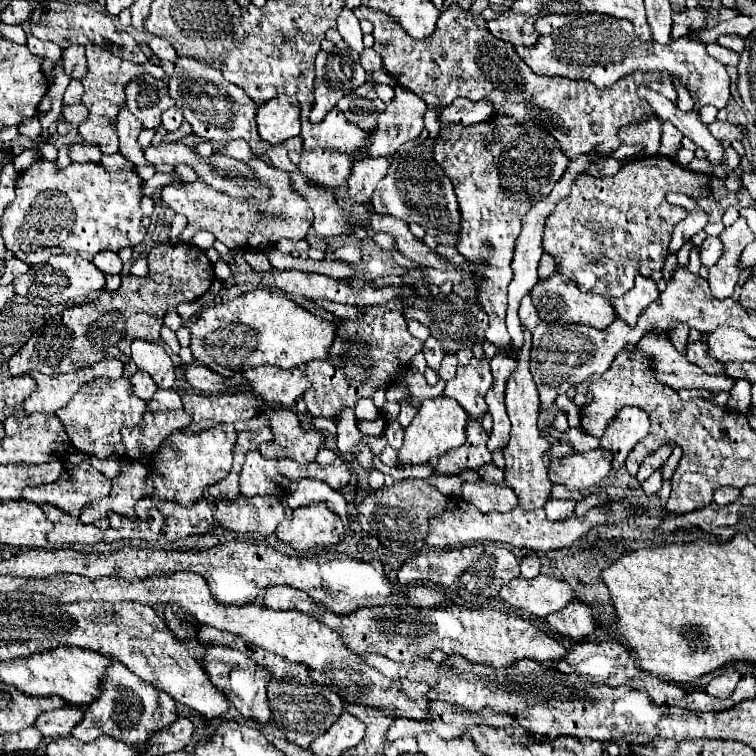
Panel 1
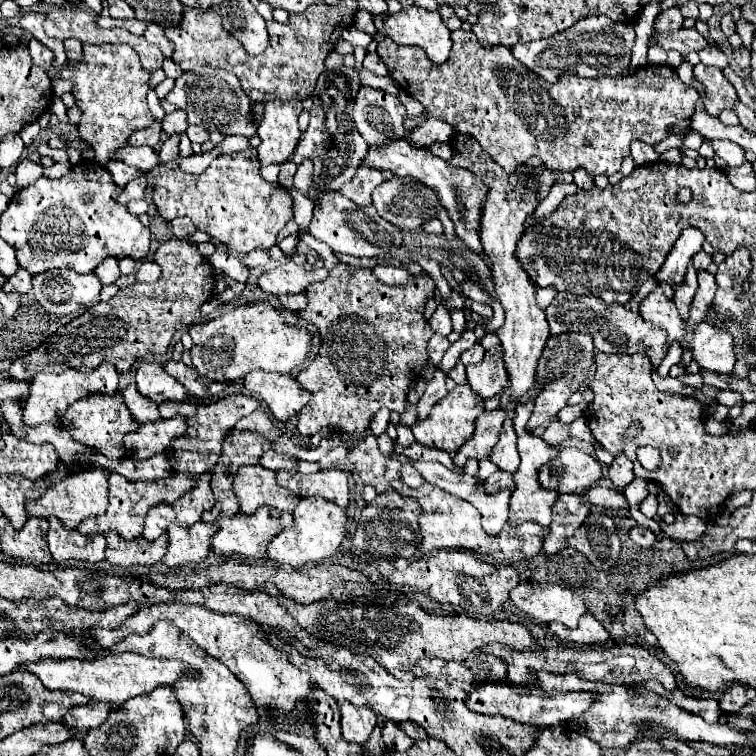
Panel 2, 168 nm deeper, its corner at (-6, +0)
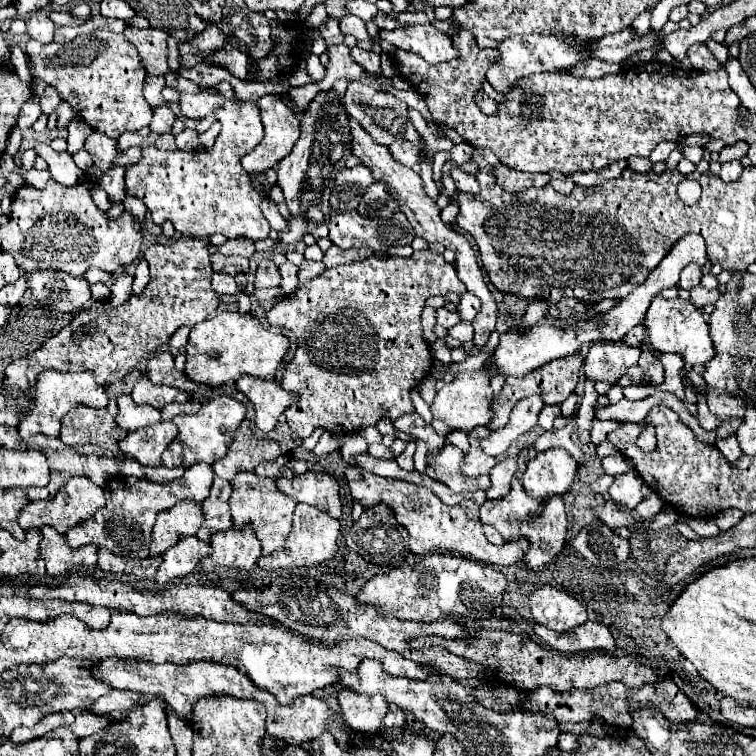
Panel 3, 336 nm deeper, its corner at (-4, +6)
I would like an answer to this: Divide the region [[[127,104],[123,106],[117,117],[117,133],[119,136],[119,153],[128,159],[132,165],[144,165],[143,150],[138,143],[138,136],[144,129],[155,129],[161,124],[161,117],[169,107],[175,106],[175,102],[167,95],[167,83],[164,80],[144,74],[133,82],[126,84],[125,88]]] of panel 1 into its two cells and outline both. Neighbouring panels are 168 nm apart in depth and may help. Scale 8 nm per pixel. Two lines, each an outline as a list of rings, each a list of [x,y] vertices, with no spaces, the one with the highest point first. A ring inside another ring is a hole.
[[[144,74],[125,88],[127,109],[135,115],[144,129],[155,129],[161,124],[161,117],[175,102],[167,95],[167,83],[164,80]]]
[[[126,105],[123,106],[117,117],[119,153],[135,166],[147,163],[143,158],[142,147],[138,143],[138,136],[142,130],[142,123],[139,122],[139,119],[132,115]]]

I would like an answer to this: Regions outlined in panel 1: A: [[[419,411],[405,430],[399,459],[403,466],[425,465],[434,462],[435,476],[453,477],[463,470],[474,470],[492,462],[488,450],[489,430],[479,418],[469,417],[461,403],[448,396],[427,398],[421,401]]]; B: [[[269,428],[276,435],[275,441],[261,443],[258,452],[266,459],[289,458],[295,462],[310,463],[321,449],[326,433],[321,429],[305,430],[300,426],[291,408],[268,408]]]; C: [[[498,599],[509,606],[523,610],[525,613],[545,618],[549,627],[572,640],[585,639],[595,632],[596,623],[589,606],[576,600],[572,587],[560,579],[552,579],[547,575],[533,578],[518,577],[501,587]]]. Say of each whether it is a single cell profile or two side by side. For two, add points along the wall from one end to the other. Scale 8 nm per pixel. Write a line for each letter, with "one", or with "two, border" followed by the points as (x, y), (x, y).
A: two, border (470, 417), (466, 421), (465, 441), (460, 446), (448, 450), (433, 461)
B: one
C: two, border (575, 600), (571, 601), (562, 610), (550, 613), (545, 618)

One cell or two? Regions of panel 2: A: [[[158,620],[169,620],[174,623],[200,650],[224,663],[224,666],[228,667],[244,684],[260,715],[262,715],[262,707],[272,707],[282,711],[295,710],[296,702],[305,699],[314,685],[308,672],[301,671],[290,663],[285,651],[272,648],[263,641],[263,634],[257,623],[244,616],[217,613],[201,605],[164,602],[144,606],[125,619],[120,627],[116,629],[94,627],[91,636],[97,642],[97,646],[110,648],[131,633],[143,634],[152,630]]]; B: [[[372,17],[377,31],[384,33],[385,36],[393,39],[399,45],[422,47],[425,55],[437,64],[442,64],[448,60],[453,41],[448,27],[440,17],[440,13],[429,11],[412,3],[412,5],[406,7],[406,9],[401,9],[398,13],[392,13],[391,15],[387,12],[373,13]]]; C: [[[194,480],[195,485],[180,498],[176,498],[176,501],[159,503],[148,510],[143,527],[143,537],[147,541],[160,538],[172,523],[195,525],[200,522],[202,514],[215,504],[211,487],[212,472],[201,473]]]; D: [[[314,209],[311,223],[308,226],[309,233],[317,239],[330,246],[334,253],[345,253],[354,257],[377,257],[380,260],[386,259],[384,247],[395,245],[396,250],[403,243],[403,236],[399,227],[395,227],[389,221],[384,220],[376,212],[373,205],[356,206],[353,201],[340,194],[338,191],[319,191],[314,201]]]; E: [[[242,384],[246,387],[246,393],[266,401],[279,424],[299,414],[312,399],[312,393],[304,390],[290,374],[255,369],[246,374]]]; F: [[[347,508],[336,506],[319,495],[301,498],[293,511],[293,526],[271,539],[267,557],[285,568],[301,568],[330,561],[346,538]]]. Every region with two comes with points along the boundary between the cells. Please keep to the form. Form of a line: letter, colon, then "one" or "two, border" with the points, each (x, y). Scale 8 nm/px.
A: one
B: one
C: one
D: one
E: one
F: one

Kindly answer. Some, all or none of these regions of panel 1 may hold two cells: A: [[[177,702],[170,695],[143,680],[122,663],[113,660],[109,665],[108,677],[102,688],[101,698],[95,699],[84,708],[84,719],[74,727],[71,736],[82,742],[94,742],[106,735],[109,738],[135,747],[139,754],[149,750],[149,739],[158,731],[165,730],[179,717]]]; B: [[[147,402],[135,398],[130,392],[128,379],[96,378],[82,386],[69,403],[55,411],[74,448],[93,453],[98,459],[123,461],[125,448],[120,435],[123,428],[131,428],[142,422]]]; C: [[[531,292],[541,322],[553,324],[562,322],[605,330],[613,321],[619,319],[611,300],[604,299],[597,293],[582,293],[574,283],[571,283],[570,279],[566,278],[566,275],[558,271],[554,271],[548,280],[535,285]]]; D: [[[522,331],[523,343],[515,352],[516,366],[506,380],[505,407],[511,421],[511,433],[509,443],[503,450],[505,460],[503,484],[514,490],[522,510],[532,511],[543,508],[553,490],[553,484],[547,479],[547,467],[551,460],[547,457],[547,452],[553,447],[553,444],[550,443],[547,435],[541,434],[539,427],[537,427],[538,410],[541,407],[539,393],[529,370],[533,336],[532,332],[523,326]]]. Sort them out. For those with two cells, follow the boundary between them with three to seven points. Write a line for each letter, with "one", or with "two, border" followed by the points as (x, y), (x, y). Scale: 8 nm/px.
A: one
B: one
C: one
D: one

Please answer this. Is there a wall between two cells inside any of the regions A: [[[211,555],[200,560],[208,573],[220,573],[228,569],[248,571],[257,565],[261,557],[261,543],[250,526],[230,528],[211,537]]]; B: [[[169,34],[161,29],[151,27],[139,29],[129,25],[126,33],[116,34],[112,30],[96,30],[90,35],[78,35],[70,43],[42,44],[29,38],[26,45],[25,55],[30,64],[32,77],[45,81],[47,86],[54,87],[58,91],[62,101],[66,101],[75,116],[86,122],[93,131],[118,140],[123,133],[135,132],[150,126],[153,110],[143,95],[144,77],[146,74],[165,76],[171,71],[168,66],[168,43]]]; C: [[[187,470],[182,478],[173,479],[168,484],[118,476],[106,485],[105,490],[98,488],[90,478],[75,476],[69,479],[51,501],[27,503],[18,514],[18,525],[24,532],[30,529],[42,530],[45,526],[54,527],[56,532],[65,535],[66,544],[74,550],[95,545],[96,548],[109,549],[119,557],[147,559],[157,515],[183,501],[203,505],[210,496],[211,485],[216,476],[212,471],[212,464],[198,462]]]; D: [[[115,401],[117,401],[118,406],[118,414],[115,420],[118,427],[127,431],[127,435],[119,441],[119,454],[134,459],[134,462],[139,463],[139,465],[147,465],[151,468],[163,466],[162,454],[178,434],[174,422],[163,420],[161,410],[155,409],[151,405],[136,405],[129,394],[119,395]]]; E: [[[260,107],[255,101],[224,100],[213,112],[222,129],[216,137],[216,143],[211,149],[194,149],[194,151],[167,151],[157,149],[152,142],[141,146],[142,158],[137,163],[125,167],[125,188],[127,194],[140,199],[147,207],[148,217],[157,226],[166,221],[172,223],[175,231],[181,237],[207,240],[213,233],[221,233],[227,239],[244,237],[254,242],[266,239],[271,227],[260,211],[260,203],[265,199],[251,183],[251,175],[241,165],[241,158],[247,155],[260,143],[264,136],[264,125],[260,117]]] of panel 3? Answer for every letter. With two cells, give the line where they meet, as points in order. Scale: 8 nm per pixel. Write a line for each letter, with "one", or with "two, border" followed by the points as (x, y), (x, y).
A: one
B: two, border (126, 33), (127, 40), (137, 50), (147, 72)
C: two, border (104, 490), (105, 503), (83, 522), (70, 528), (65, 536)
D: two, border (163, 420), (145, 426), (127, 432)
E: one

